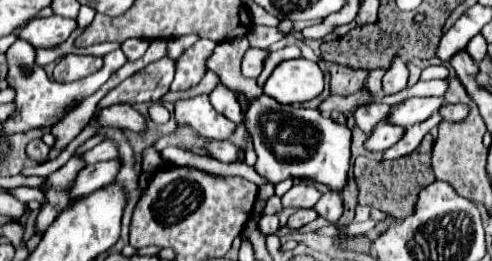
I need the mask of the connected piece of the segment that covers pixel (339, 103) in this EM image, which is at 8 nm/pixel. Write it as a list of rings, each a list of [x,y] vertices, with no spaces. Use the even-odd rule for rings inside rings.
[[[357,93],[351,97],[339,97],[339,95],[329,95],[323,103],[319,103],[319,111],[329,115],[331,111],[353,111],[359,103],[371,103],[377,101],[373,95],[365,95],[365,93]]]

